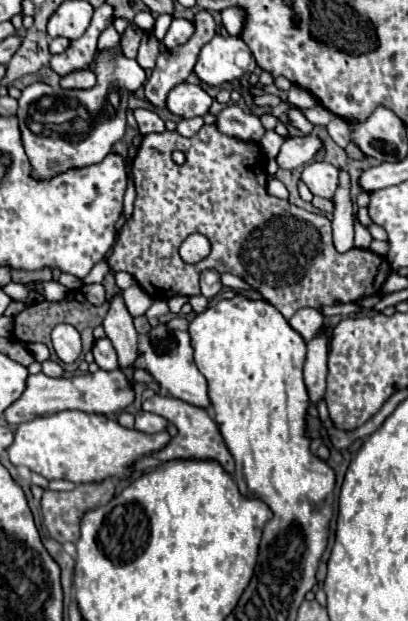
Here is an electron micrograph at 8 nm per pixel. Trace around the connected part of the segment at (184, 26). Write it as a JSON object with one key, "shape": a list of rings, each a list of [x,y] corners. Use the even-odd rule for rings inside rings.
{"shape":[[[172,19],[172,25],[166,33],[166,37],[162,39],[162,45],[166,49],[174,49],[178,45],[182,45],[184,41],[188,41],[194,33],[194,25],[188,19]]]}

